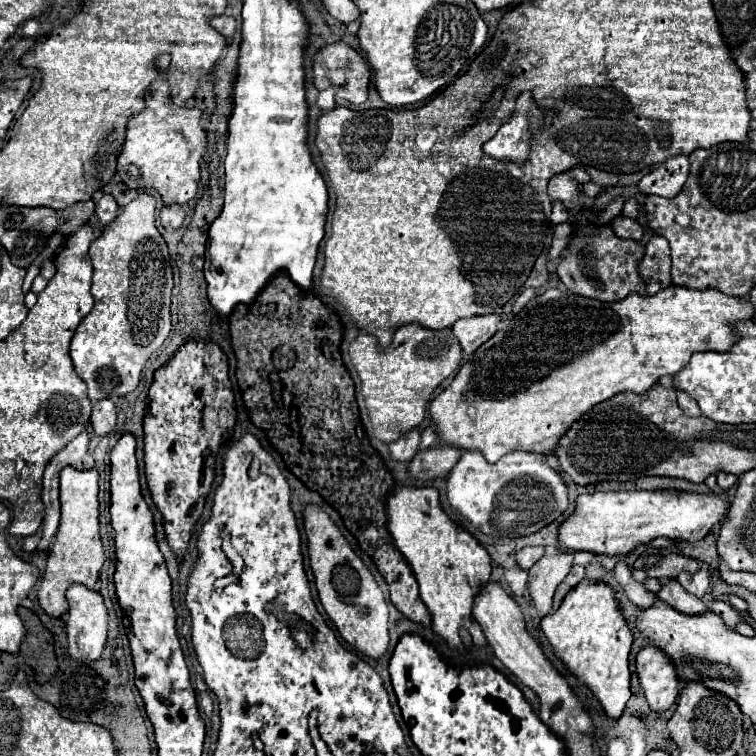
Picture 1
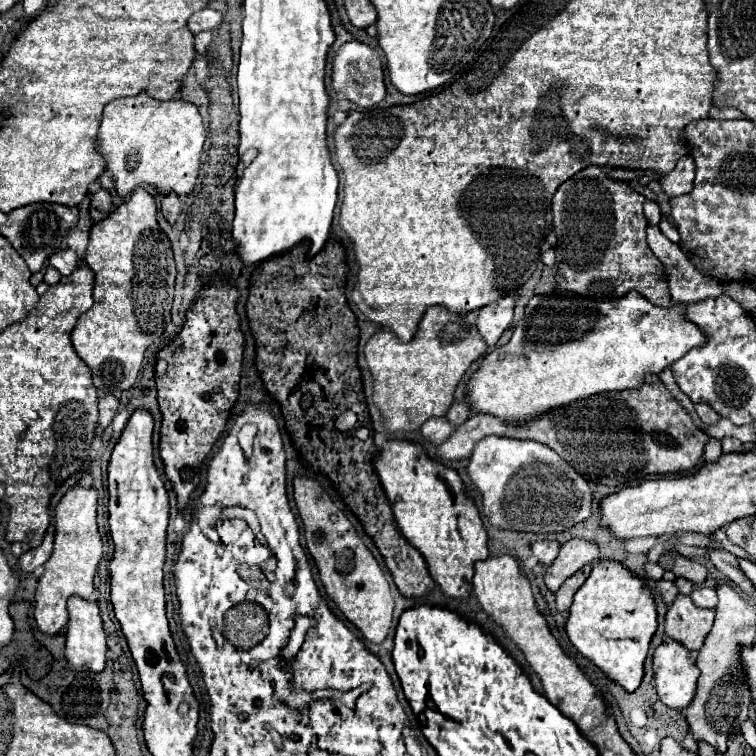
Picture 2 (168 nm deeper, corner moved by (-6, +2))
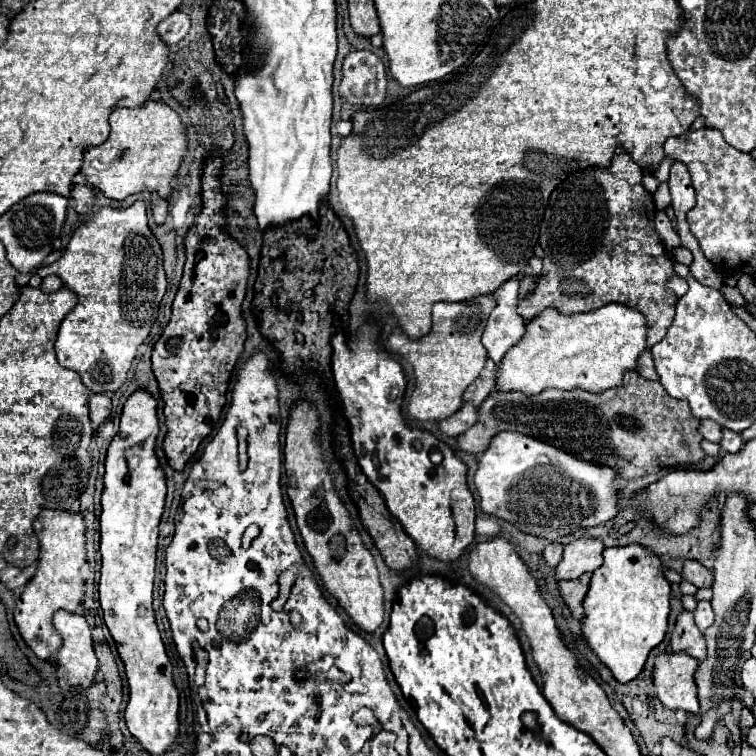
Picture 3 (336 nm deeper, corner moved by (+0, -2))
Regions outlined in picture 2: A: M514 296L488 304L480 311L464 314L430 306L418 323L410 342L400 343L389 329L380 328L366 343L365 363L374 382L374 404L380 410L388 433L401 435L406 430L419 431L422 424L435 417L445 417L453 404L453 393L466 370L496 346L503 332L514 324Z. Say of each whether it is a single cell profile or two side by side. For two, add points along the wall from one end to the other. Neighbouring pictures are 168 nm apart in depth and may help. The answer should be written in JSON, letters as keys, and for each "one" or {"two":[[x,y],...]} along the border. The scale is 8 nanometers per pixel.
{"A":{"two":[[477,311],[474,324],[479,336],[488,349]]}}

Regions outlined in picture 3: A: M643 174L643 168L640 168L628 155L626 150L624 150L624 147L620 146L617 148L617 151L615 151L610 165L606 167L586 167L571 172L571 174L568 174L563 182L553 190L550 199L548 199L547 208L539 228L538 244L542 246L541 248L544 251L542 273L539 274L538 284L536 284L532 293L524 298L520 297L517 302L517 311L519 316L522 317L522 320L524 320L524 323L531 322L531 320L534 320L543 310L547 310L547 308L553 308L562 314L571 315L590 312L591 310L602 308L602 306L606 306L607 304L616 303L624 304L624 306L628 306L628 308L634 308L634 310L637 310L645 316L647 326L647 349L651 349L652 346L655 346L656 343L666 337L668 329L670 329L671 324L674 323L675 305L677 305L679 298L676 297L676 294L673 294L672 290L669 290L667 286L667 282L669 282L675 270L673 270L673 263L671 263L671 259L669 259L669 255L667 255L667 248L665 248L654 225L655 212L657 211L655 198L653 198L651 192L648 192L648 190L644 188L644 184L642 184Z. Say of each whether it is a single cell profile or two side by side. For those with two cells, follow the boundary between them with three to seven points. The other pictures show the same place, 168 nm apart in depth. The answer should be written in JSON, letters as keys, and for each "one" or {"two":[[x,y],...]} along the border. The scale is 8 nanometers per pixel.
{"A":"one"}

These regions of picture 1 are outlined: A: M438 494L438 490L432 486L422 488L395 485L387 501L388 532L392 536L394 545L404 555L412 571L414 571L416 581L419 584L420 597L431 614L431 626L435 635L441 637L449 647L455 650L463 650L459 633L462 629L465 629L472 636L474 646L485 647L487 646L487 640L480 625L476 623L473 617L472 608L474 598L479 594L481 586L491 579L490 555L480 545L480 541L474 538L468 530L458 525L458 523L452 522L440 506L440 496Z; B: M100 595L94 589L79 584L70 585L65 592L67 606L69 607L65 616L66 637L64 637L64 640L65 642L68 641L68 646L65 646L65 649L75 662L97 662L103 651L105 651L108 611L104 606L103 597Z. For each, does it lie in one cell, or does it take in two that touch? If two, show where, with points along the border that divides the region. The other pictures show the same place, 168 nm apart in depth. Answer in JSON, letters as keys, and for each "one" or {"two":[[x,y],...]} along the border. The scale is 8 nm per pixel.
{"A":"one","B":"one"}

